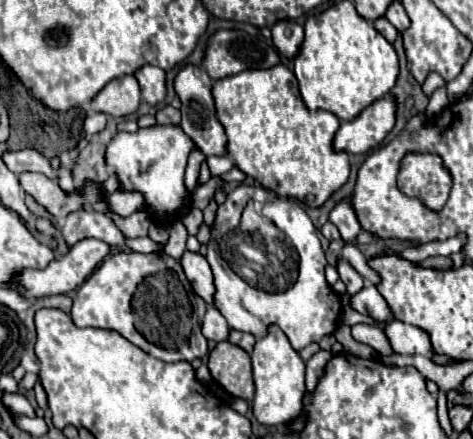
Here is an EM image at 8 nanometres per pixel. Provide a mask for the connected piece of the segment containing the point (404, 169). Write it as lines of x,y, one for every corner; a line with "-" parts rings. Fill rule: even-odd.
409,152
403,156
397,186
407,196
417,196
431,210
441,210
451,192
451,174
441,156
431,152

